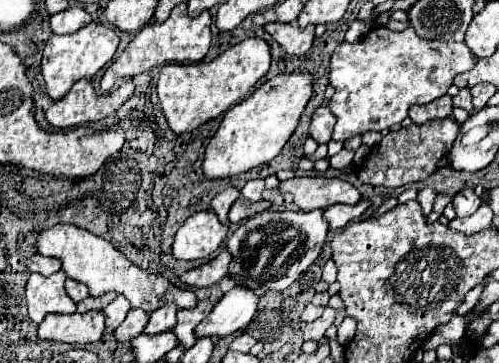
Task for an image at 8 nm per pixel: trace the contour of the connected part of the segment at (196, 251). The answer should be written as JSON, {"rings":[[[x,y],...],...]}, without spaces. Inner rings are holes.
{"rings":[[[214,212],[192,214],[176,232],[172,256],[178,260],[208,258],[226,238],[228,228],[216,218]]]}

